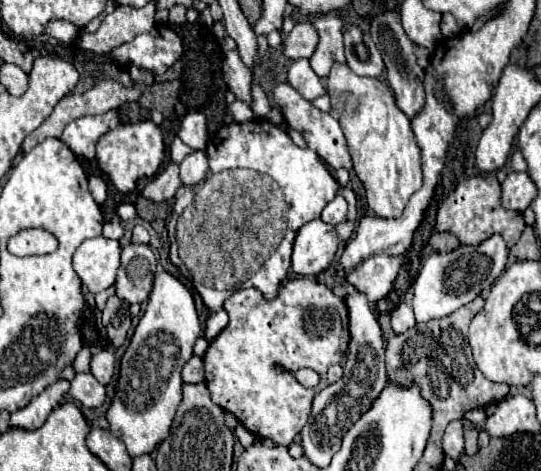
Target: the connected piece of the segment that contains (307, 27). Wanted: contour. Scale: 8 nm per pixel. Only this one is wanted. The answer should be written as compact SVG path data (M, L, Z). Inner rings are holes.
M299 22L285 36L283 54L285 54L285 58L291 58L291 60L311 58L315 46L317 46L317 32L315 32L313 24L311 22Z

